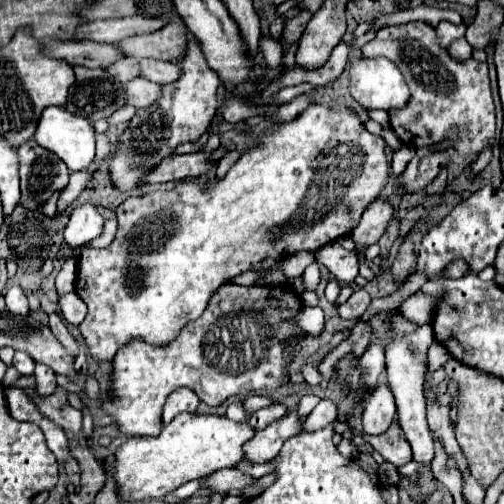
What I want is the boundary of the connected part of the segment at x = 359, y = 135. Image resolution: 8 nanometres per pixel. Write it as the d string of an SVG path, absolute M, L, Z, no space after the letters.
M310 105L302 115L298 115L294 121L280 125L278 129L274 129L272 133L266 133L262 143L246 153L242 153L242 157L230 167L230 171L226 173L224 179L220 181L204 181L204 179L192 179L192 181L180 181L176 183L174 189L170 191L152 191L140 197L128 197L120 207L118 207L118 231L116 231L116 239L112 241L110 247L106 249L92 249L86 247L82 251L80 257L80 265L78 265L78 281L76 281L76 293L78 297L86 303L88 307L88 315L86 319L78 325L80 335L84 337L90 355L96 363L106 363L110 361L118 349L122 349L124 345L128 345L130 341L144 341L148 345L154 347L164 347L170 341L176 339L176 335L180 333L182 325L186 325L188 321L194 321L196 317L202 315L202 311L208 305L208 299L214 295L214 291L226 281L232 279L234 275L240 275L252 267L258 267L266 257L290 257L298 251L318 251L320 247L348 235L360 221L364 209L378 197L380 189L386 185L388 181L388 159L386 159L386 141L378 135L372 135L364 129L362 121L356 117L354 111L346 109L346 107L328 107L328 105Z

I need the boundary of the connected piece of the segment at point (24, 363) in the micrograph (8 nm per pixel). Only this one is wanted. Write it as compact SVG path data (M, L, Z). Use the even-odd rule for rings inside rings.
M16 353L14 355L14 363L12 363L12 367L20 373L20 375L32 375L34 373L34 361L32 361L32 357L28 357L28 353Z

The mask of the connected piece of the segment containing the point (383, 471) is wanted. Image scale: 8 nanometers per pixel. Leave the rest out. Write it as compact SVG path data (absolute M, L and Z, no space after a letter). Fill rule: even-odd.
M387 461L379 466L378 474L380 481L384 485L396 484L397 486L397 484L399 483L400 475L396 467L394 467L391 463L388 463Z

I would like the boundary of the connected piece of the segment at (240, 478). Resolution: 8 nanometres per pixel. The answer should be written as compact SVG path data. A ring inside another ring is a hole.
M220 469L216 473L212 473L210 477L206 477L202 487L210 487L218 493L228 493L232 489L246 489L246 487L254 487L256 479L238 471L238 469Z

